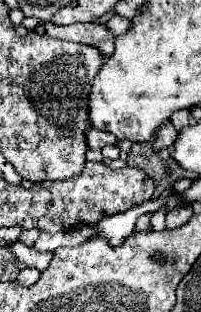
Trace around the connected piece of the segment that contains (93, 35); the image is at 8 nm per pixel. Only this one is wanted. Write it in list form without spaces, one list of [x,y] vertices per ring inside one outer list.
[[[89,22],[89,24],[69,24],[69,26],[55,26],[53,24],[53,38],[69,40],[69,42],[79,42],[87,46],[95,46],[103,58],[109,58],[115,50],[115,38],[109,32],[109,28],[101,22]]]

